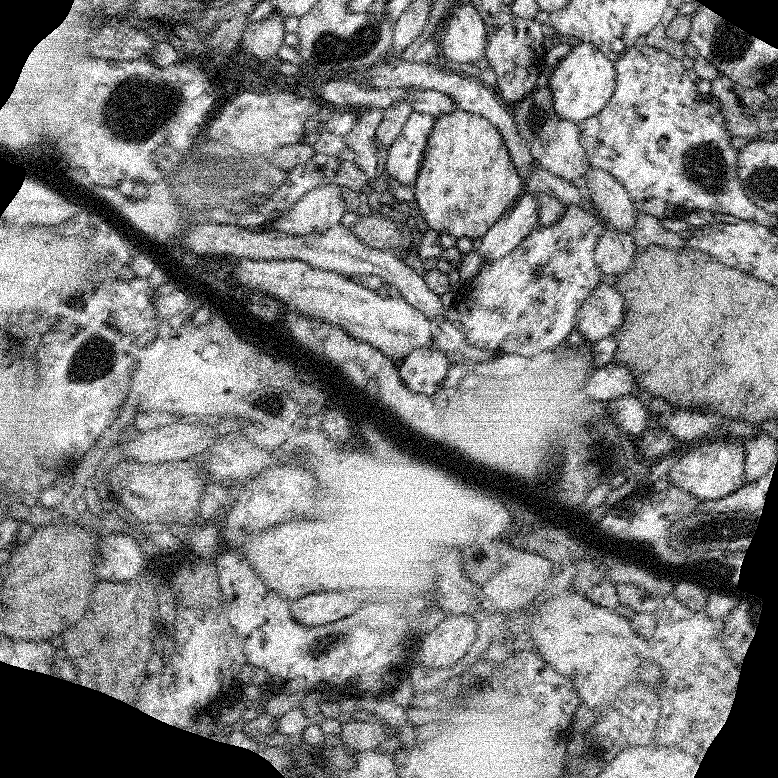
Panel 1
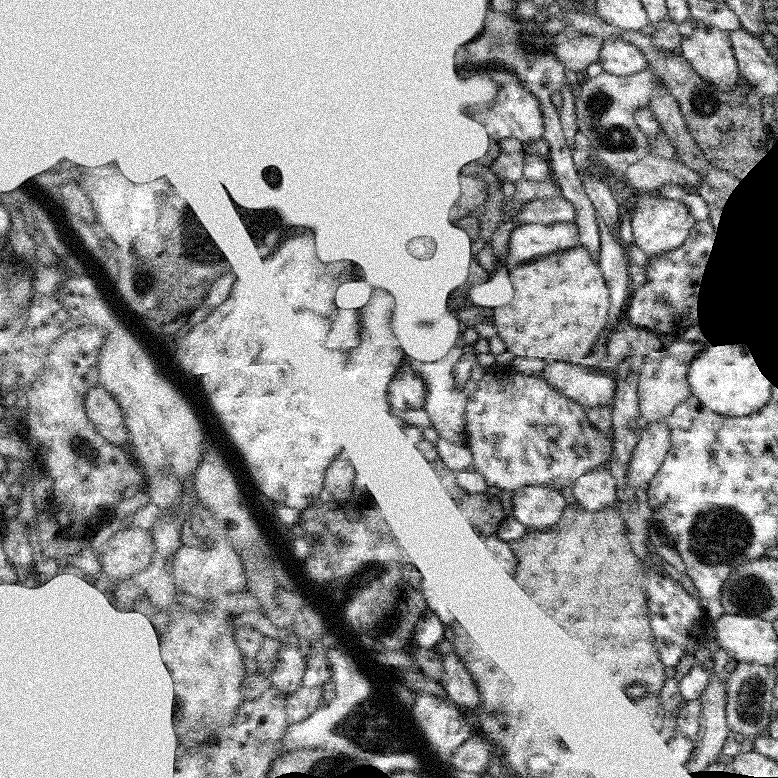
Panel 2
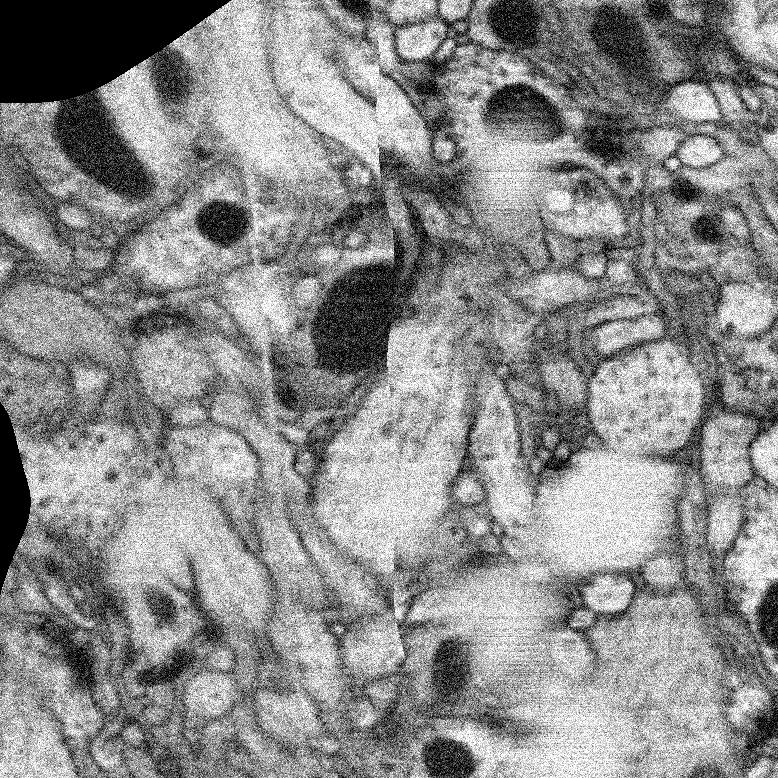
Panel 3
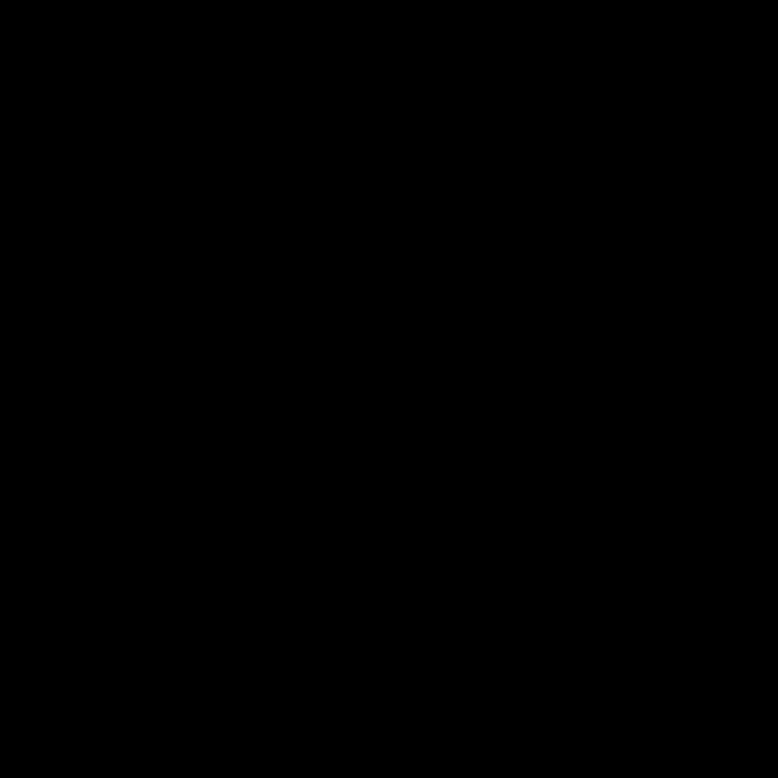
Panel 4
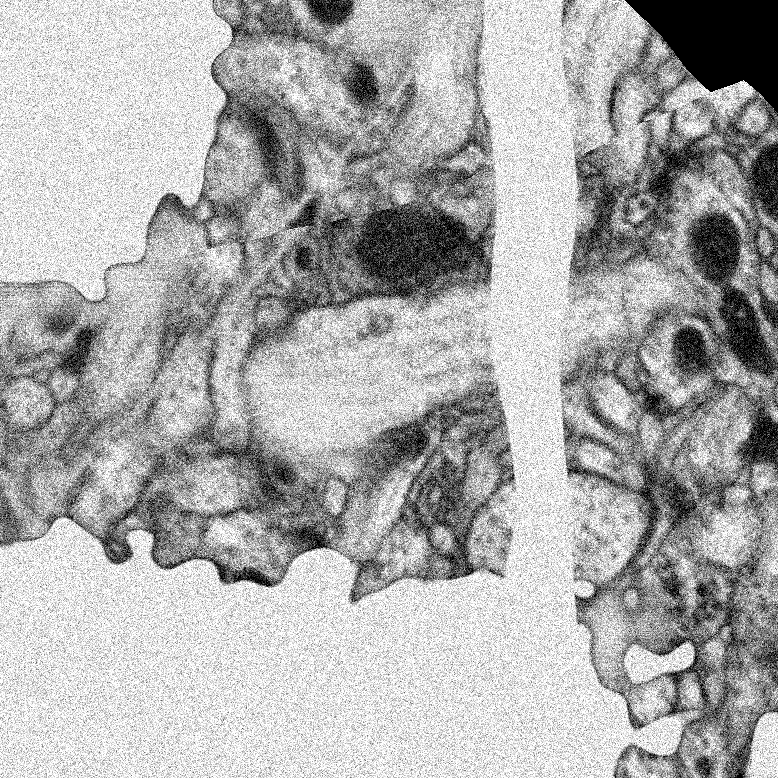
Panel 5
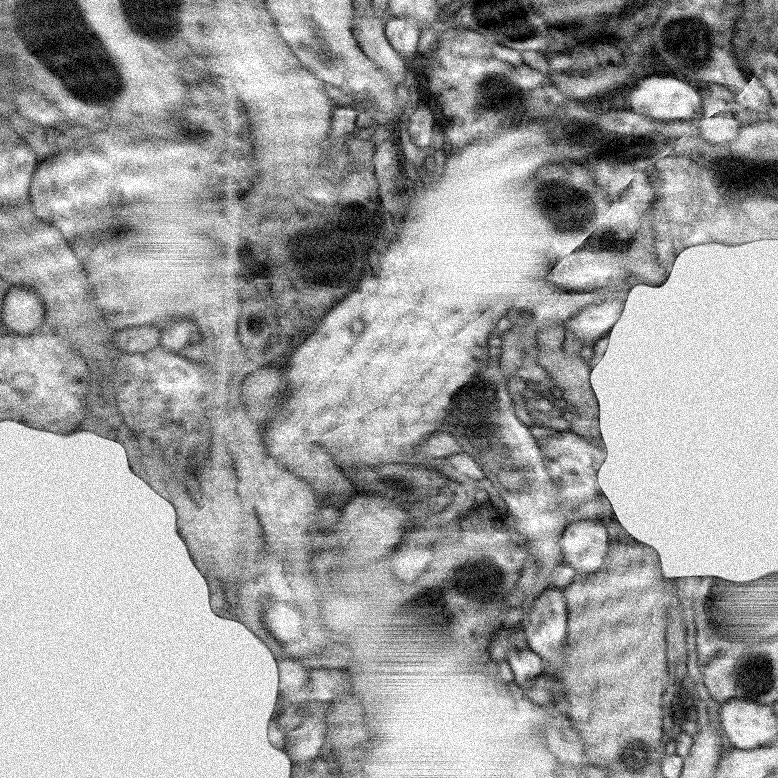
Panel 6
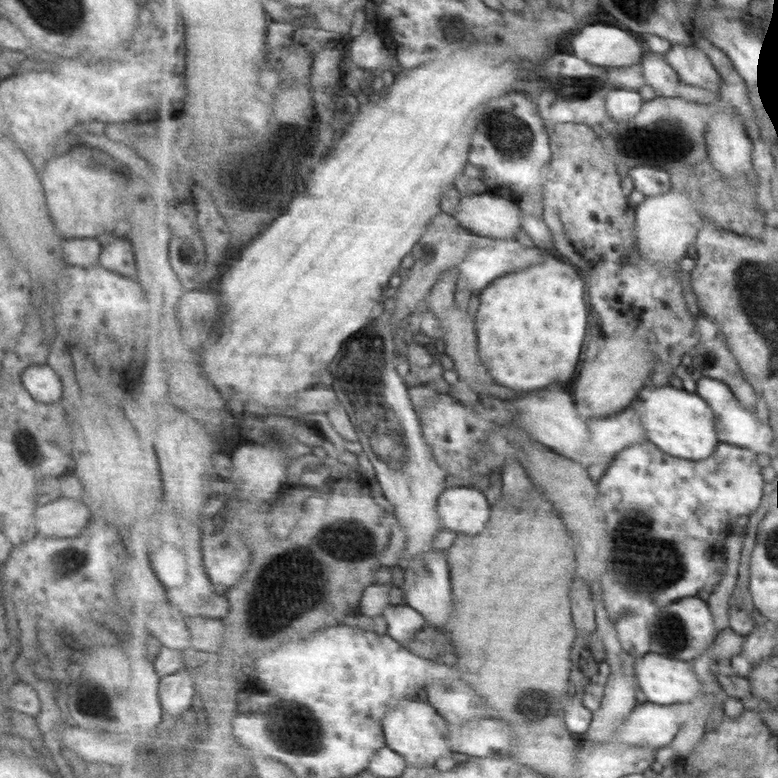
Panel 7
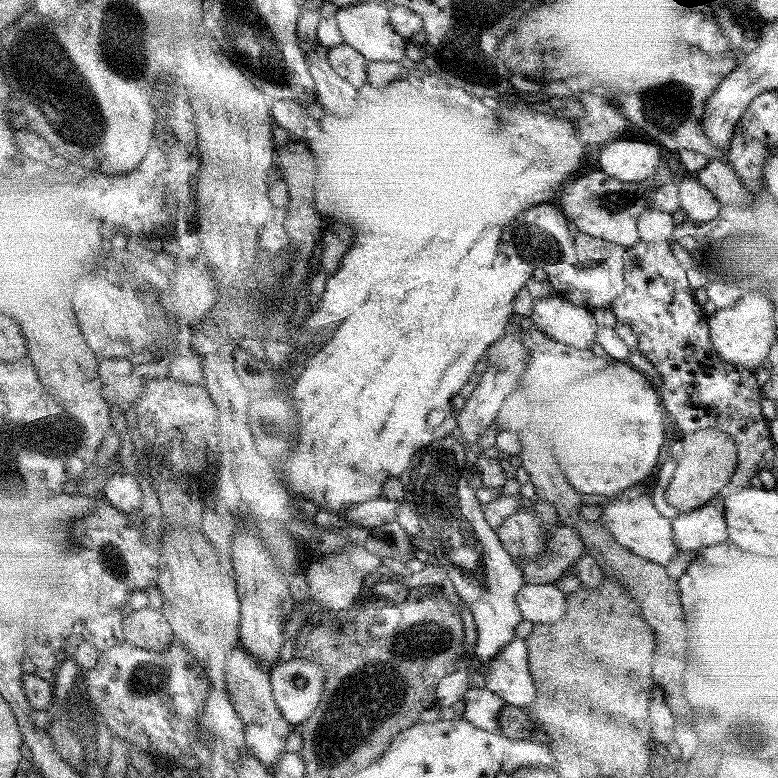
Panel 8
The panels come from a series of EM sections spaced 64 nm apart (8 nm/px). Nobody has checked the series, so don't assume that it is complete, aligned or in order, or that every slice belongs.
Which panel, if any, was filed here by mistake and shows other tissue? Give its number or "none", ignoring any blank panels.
none

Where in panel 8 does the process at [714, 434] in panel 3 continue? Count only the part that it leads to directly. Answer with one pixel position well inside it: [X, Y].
[710, 458]

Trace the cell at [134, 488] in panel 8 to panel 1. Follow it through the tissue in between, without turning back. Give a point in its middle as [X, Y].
[317, 609]

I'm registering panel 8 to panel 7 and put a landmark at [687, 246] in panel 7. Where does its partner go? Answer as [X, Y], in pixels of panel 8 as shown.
[761, 357]

